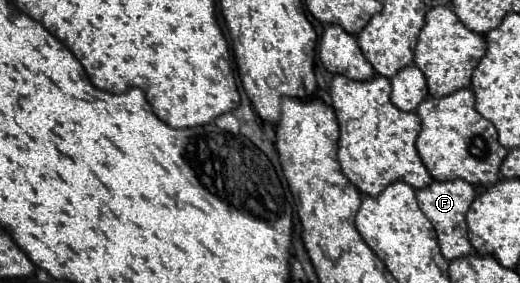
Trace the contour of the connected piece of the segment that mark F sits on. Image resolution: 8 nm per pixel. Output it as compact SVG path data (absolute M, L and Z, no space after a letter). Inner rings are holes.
M445 180L445 182L431 182L429 186L417 190L417 202L421 212L431 220L437 238L439 238L439 246L441 246L441 254L447 260L455 260L461 256L467 256L473 252L473 246L467 238L467 222L465 222L465 212L469 210L471 202L475 198L475 188L465 182L465 180Z

